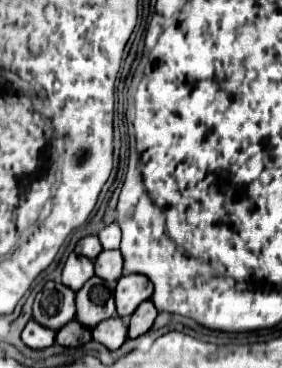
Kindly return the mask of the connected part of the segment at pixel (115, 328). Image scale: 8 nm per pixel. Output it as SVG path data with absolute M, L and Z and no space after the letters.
M115 315L113 319L105 319L97 327L93 327L93 339L109 349L119 349L127 339L127 325L119 315Z

